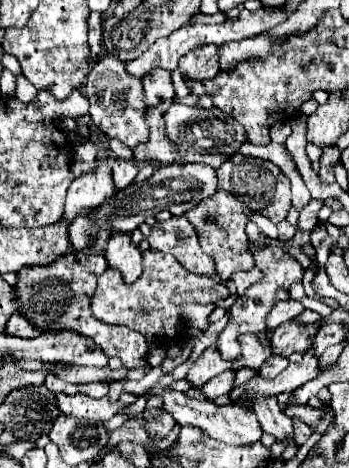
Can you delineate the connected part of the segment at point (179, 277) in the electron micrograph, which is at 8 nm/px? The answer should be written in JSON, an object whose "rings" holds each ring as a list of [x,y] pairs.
{"rings":[[[144,250],[142,254],[144,272],[134,284],[124,284],[122,276],[108,268],[102,278],[98,278],[96,294],[92,296],[92,312],[98,320],[108,324],[124,324],[146,336],[147,341],[167,343],[186,336],[179,307],[194,300],[194,276],[186,272],[172,254],[162,254],[158,250]]]}

